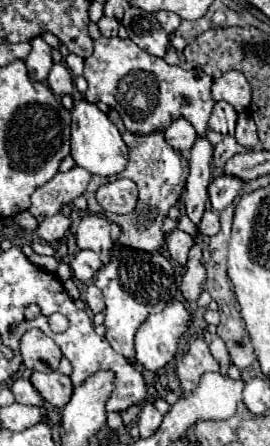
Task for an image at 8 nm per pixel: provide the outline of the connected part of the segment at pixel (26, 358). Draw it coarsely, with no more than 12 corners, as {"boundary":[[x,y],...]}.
{"boundary":[[37,328],[21,336],[23,364],[29,370],[57,370],[61,350]]}

